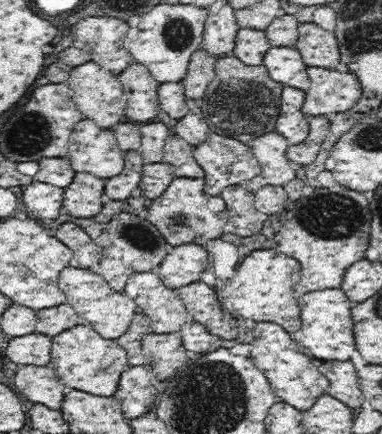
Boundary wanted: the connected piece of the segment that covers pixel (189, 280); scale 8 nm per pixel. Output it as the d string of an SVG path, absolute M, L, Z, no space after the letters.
M182 244L170 249L156 273L171 289L179 289L198 281L198 275L206 270L208 251L199 244Z

